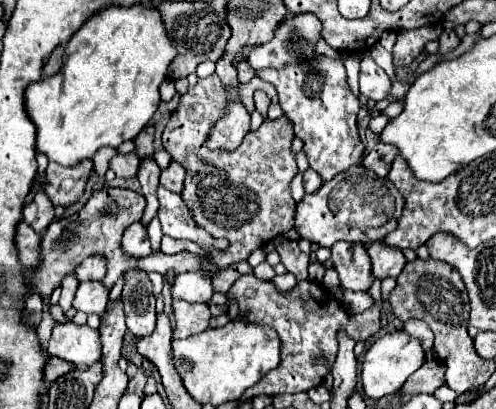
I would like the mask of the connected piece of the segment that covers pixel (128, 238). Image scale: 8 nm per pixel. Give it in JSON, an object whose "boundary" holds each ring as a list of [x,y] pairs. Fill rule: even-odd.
{"boundary":[[[134,222],[124,234],[124,252],[130,256],[148,256],[152,252],[148,232],[142,222]]]}

